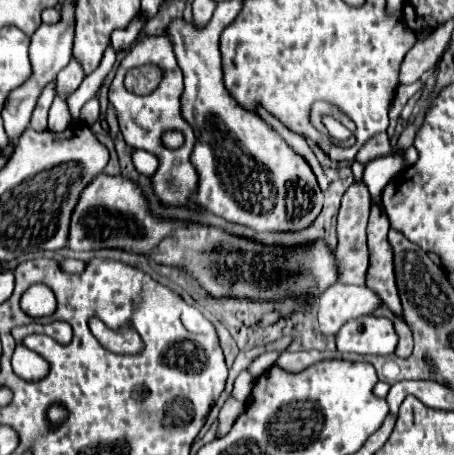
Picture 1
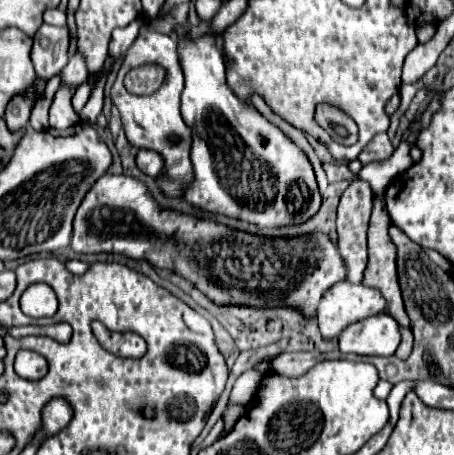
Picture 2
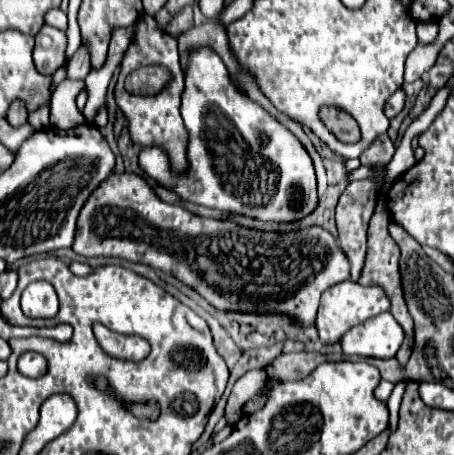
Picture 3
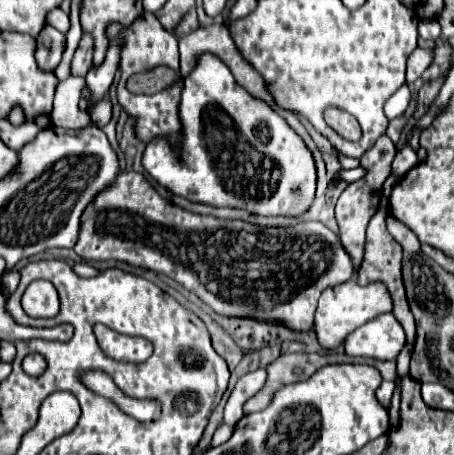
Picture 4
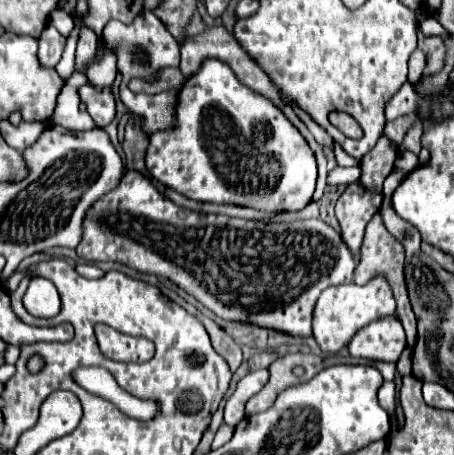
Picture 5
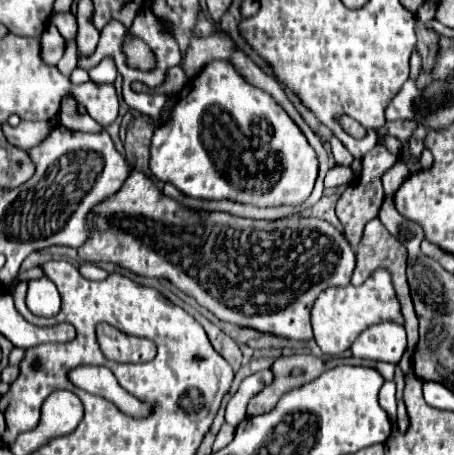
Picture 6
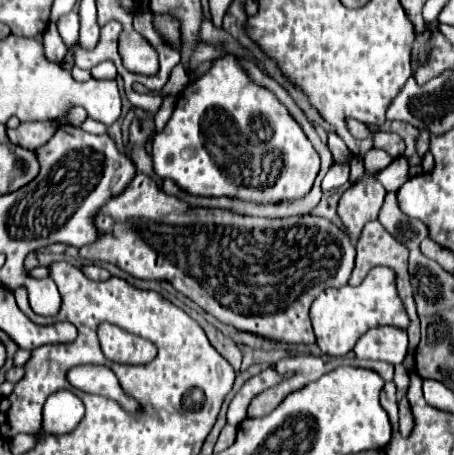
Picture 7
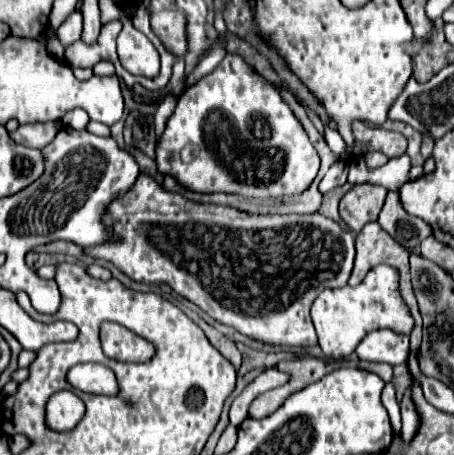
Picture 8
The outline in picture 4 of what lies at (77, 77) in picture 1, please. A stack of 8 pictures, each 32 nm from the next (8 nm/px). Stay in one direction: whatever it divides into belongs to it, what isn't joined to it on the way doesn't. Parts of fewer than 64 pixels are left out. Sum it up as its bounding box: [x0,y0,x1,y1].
[72,34,92,76]

